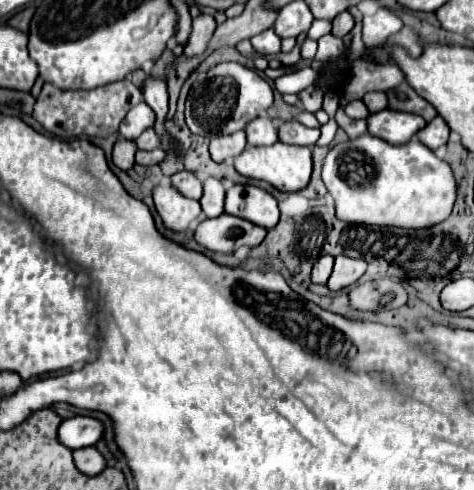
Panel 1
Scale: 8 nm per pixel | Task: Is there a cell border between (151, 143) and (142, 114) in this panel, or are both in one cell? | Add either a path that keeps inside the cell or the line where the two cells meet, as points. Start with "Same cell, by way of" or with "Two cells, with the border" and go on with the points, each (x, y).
Two cells, with the border (134, 141), (135, 139), (138, 139), (138, 136), (143, 135), (143, 133), (147, 131), (148, 128), (154, 127)

